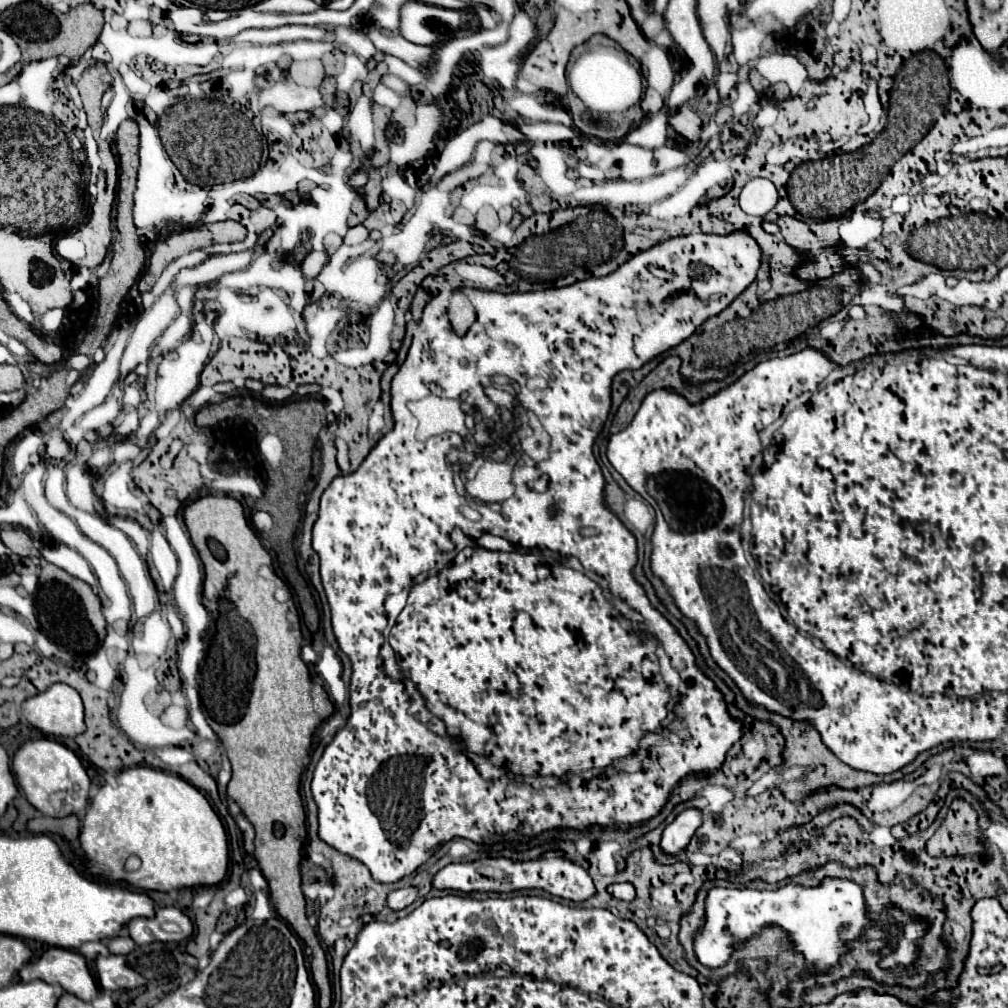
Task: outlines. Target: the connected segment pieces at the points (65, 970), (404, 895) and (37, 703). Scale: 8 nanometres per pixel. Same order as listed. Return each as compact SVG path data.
M51 947L37 961L23 965L19 977L23 981L41 979L49 985L61 985L67 993L77 995L83 1001L91 1001L99 993L97 981L89 971L85 957L77 951L59 947Z
M401 887L401 889L389 893L387 905L389 905L389 909L397 911L397 909L403 909L405 905L411 905L415 899L417 899L417 887Z
M55 683L47 691L27 699L23 703L23 715L35 729L39 729L39 731L43 731L45 735L51 735L51 737L75 737L75 735L85 731L81 697L67 683Z

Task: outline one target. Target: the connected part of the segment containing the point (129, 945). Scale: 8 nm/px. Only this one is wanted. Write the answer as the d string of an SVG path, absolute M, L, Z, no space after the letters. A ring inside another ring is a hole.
M117 935L115 939L107 941L107 947L113 955L129 955L135 949L135 943L129 935Z

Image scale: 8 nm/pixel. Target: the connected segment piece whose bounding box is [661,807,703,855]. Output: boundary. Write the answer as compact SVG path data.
M691 807L691 809L681 811L681 813L675 817L675 821L665 827L663 839L661 839L661 847L663 847L667 853L673 853L673 855L681 853L681 851L687 847L687 843L691 841L693 833L701 827L701 823L703 823L703 813L701 813L701 809Z

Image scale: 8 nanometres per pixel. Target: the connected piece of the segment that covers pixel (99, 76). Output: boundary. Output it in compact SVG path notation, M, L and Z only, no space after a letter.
M99 63L95 69L85 71L81 81L77 83L77 89L83 97L85 111L87 111L87 117L89 117L89 127L93 127L95 133L99 133L99 129L103 125L101 97L107 89L111 89L111 83L113 83L113 77L103 63Z

